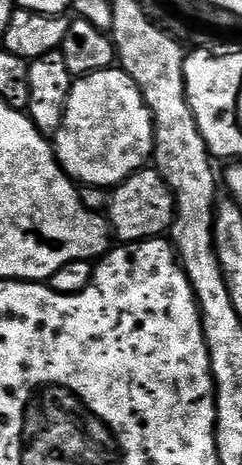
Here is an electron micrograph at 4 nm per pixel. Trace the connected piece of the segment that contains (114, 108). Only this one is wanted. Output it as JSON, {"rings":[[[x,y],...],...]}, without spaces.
{"rings":[[[120,68],[83,74],[70,87],[64,120],[52,145],[62,169],[82,186],[119,186],[151,161],[154,121],[140,88]]]}

